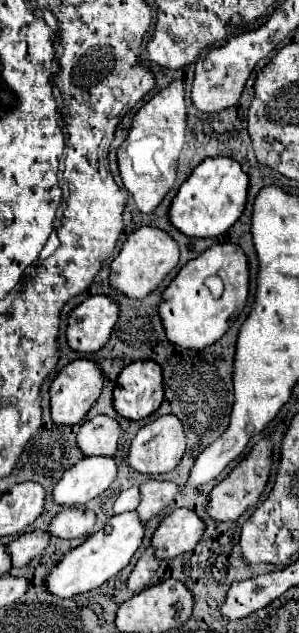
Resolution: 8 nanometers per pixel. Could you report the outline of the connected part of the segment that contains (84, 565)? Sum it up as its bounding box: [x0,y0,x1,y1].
[44,512,144,598]

